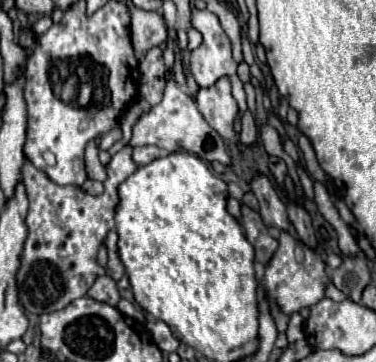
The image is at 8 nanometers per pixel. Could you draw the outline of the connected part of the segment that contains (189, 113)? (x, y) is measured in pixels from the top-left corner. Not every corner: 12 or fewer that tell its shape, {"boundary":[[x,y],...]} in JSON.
{"boundary":[[175,80],[133,128],[155,144],[231,166],[225,140]]}

